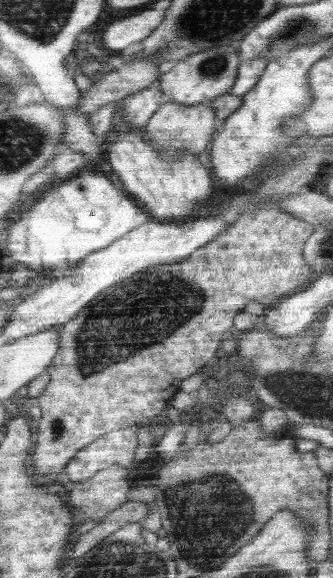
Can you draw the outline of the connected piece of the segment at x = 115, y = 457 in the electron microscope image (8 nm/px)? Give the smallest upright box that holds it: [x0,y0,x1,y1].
[66,427,138,481]

